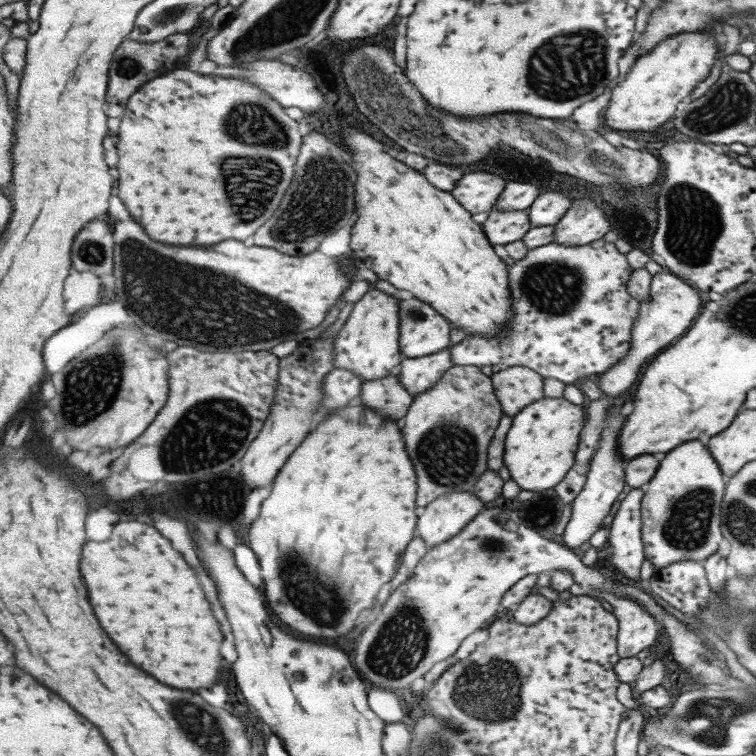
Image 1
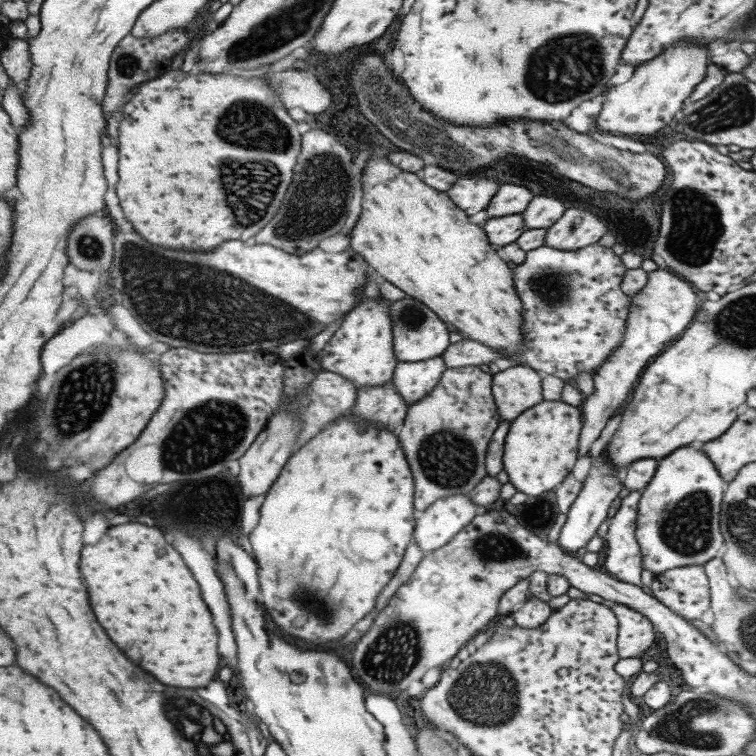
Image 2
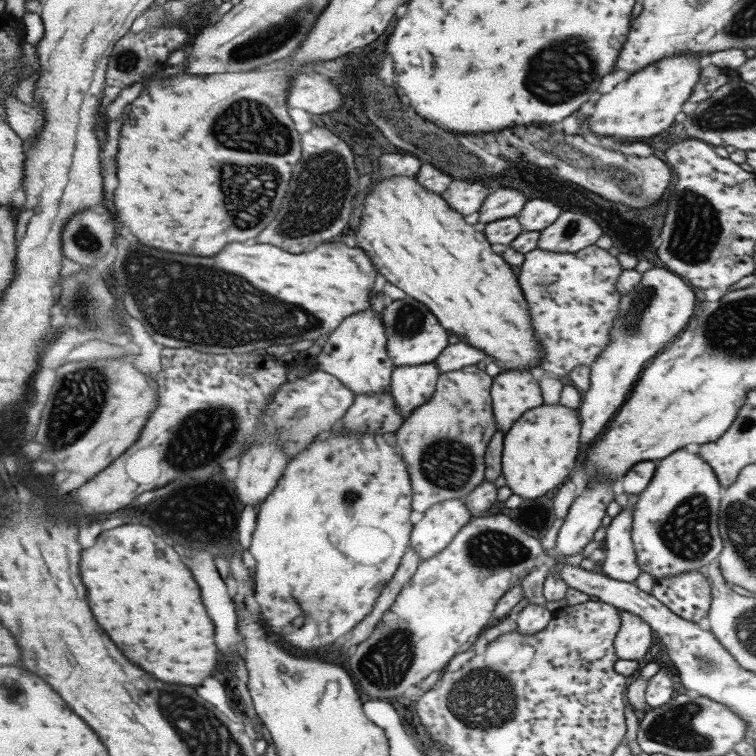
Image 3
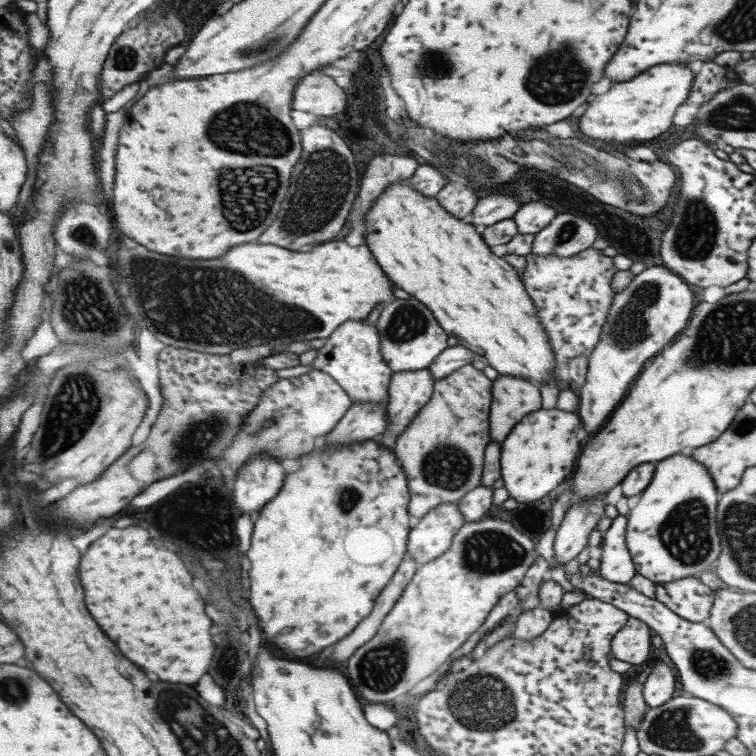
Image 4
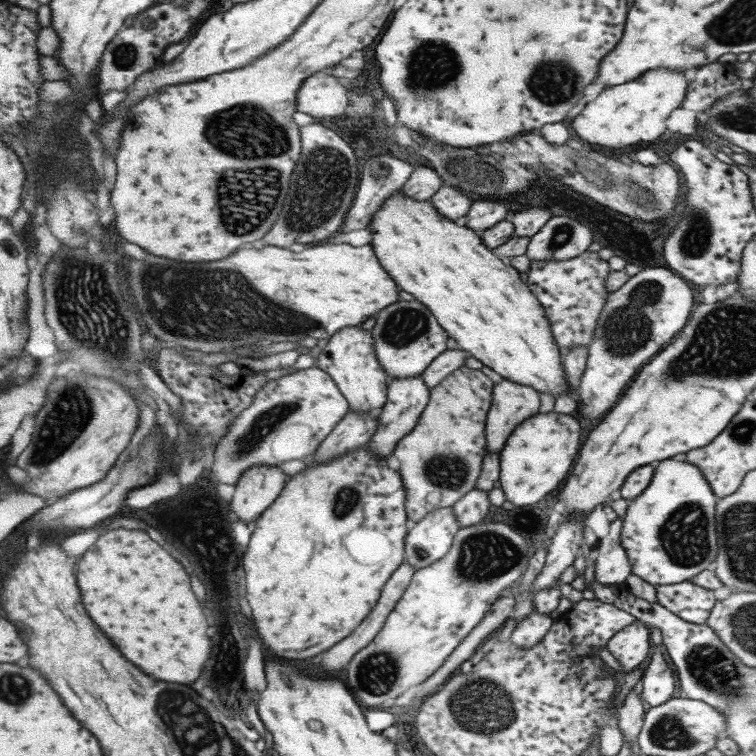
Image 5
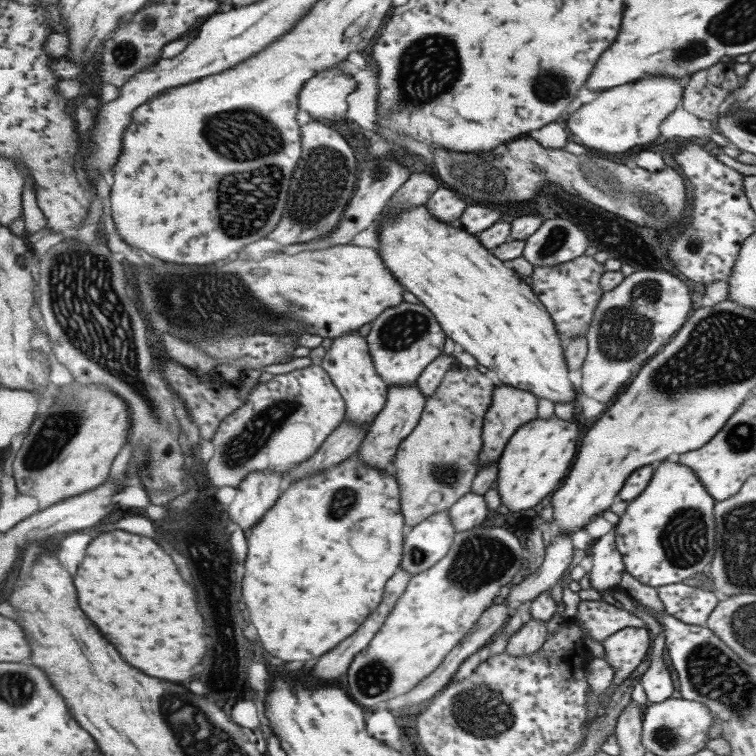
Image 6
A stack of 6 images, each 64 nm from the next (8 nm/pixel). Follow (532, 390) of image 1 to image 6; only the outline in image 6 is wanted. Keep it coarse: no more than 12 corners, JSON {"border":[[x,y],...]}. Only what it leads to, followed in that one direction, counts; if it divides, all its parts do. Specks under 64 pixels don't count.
{"border":[[502,383],[484,422],[480,468],[537,419],[540,399]]}

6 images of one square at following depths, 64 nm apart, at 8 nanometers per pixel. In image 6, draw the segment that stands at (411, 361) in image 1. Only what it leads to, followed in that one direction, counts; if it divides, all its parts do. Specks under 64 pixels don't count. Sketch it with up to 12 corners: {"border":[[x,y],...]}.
{"border":[[417,382],[390,388],[357,452],[387,470],[428,399]]}

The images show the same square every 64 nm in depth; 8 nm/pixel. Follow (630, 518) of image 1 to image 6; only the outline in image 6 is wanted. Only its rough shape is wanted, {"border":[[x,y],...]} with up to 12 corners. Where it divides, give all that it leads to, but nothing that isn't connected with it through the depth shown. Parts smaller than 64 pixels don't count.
{"border":[[617,525],[596,540],[585,582],[598,592],[618,589],[625,576]]}

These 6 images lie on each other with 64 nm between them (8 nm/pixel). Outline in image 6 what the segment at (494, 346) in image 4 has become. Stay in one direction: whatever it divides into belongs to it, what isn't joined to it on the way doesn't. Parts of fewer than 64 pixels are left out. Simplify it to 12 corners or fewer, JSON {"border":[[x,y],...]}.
{"border":[[427,205],[385,264],[501,382],[573,402],[565,344],[512,267]]}

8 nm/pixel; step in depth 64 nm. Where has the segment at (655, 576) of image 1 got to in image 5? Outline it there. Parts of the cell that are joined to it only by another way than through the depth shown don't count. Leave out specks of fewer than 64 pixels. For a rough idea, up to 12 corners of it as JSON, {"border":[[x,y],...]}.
{"border":[[684,580],[655,585],[656,602],[703,624],[717,593]]}

